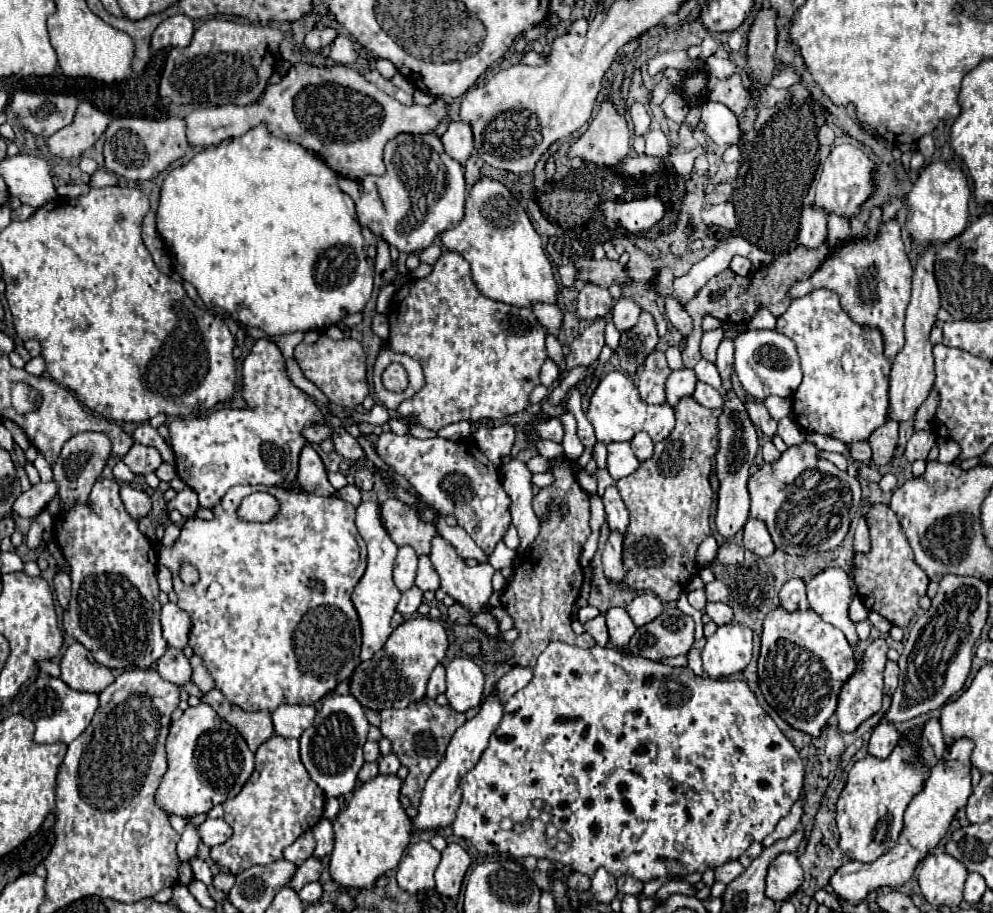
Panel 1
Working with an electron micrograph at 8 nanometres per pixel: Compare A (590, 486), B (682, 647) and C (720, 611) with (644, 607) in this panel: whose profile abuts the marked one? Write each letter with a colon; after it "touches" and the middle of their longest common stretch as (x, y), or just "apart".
A: apart
B: touches (652, 619)
C: apart

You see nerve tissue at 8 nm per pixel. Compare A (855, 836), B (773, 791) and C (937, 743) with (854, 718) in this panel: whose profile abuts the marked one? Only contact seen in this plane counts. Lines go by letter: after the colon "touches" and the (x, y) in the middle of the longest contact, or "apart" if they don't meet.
A: apart
B: apart
C: apart

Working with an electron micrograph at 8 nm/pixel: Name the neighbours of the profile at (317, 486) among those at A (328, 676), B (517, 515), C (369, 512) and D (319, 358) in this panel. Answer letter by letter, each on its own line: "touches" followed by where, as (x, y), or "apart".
A: touches (316, 493)
B: apart
C: apart
D: apart

